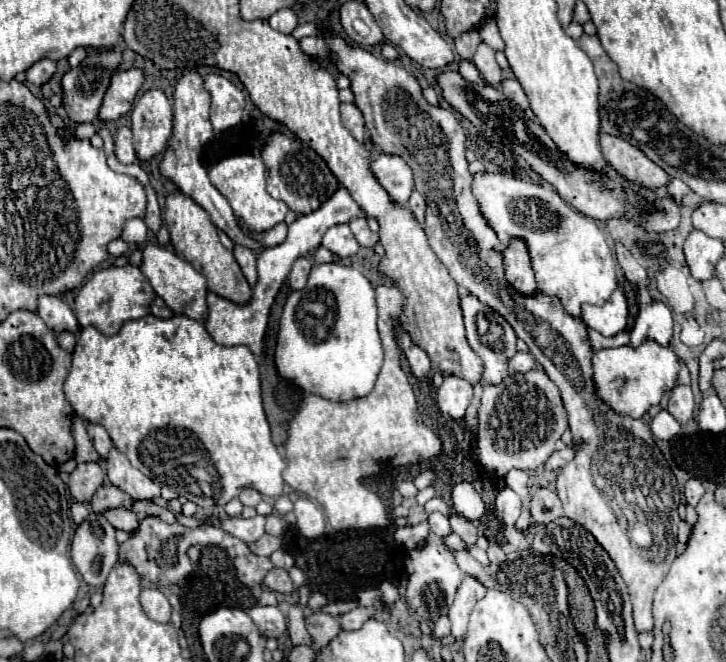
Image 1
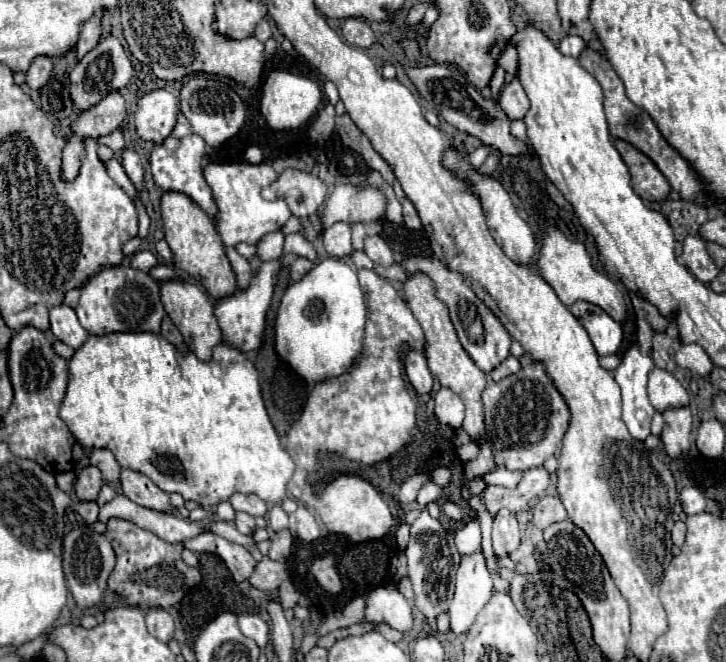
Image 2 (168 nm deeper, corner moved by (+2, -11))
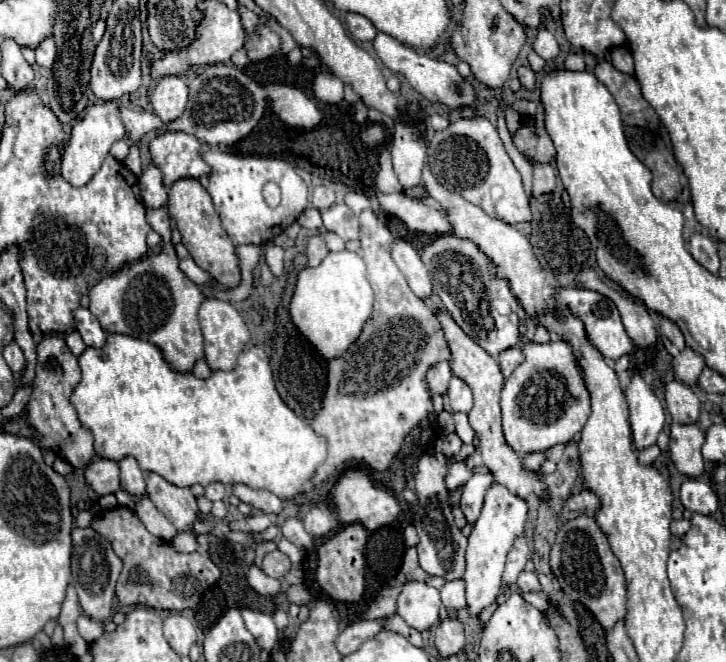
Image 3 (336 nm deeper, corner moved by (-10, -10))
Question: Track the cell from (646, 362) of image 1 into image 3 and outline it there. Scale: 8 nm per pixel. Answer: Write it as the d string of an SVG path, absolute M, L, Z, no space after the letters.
M672 380L666 384L666 408L674 422L680 422L680 424L698 422L700 400L692 392L692 388L684 382Z

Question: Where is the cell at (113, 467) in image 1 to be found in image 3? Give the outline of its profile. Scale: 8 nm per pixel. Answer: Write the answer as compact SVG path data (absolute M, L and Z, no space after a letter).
M154 472L146 474L146 494L180 532L186 532L196 518L202 518L190 488L178 488Z

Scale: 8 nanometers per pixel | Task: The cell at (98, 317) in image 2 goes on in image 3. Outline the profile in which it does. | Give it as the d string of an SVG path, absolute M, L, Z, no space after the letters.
M146 208L146 220L164 238L164 250L156 256L140 258L122 270L102 278L92 290L90 312L98 318L106 332L128 334L148 340L164 352L174 370L192 370L194 362L204 356L202 332L198 324L198 308L204 300L200 288L178 268L178 256L170 244L170 222L166 208Z

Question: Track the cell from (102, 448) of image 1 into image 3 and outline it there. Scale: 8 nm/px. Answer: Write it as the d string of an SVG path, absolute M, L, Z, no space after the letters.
M126 456L118 462L120 466L120 486L128 492L128 494L134 494L134 496L144 496L146 492L146 484L144 484L144 476L142 476L142 470L138 468L136 460L132 456Z

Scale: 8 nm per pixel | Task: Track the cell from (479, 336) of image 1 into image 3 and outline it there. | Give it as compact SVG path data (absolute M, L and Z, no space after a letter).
M450 234L440 236L422 250L422 262L430 272L434 292L440 296L444 308L478 346L498 358L500 352L518 344L518 302L510 294L508 282L496 278L496 268L474 242L460 240Z

